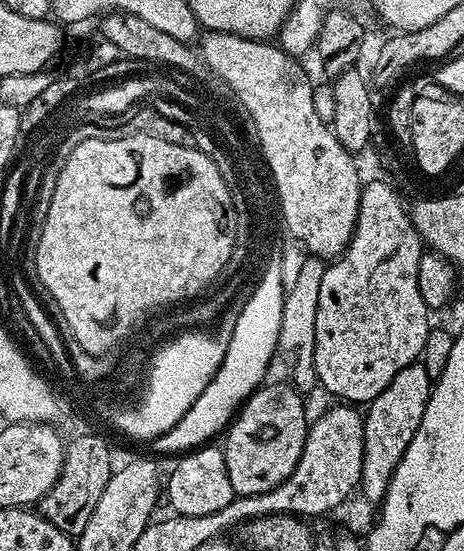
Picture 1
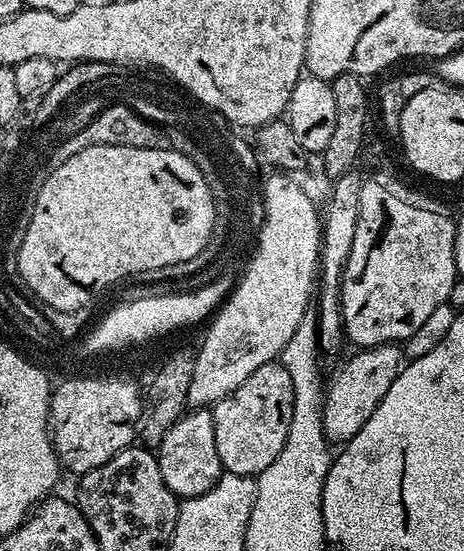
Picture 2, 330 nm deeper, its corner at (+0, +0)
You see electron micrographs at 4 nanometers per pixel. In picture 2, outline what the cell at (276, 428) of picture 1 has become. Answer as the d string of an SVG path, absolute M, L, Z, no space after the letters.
M273 362L254 370L238 390L234 390L225 400L219 400L211 409L214 439L217 443L218 458L224 472L239 476L259 476L266 466L278 458L290 430L294 386L284 365Z

